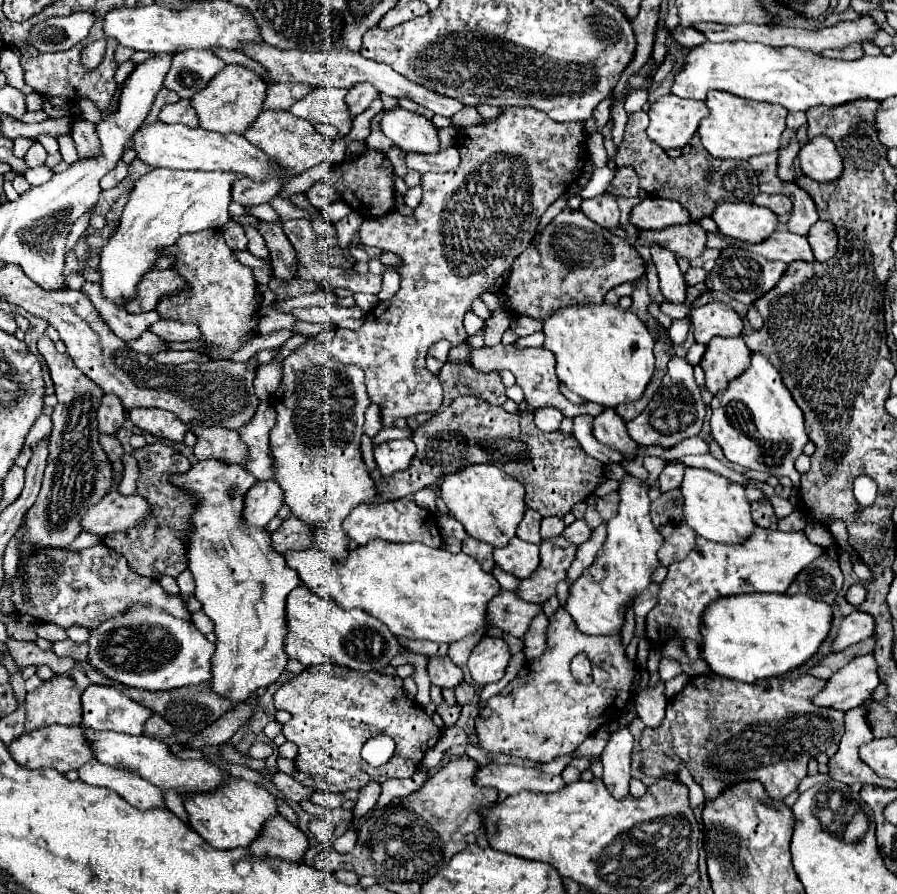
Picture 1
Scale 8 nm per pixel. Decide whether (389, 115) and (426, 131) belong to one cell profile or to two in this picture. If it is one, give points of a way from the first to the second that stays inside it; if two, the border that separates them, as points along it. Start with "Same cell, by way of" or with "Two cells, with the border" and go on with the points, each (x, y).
Same cell, by way of (408, 121)

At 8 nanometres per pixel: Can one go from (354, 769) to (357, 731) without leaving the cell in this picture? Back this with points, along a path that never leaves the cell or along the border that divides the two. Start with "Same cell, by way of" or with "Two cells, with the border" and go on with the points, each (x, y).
Same cell, by way of (355, 750)

